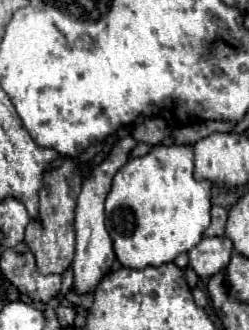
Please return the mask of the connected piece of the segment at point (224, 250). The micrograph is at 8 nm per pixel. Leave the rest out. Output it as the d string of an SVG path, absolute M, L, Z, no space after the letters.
M226 236L202 238L190 252L190 266L200 278L210 278L220 272L232 256L232 242Z

